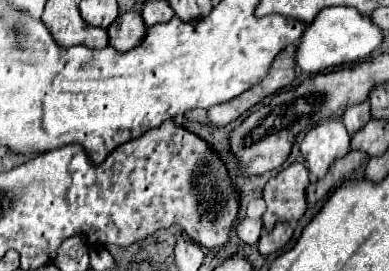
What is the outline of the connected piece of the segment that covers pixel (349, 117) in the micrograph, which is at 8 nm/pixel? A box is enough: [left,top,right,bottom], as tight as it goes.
[342,102,370,134]

